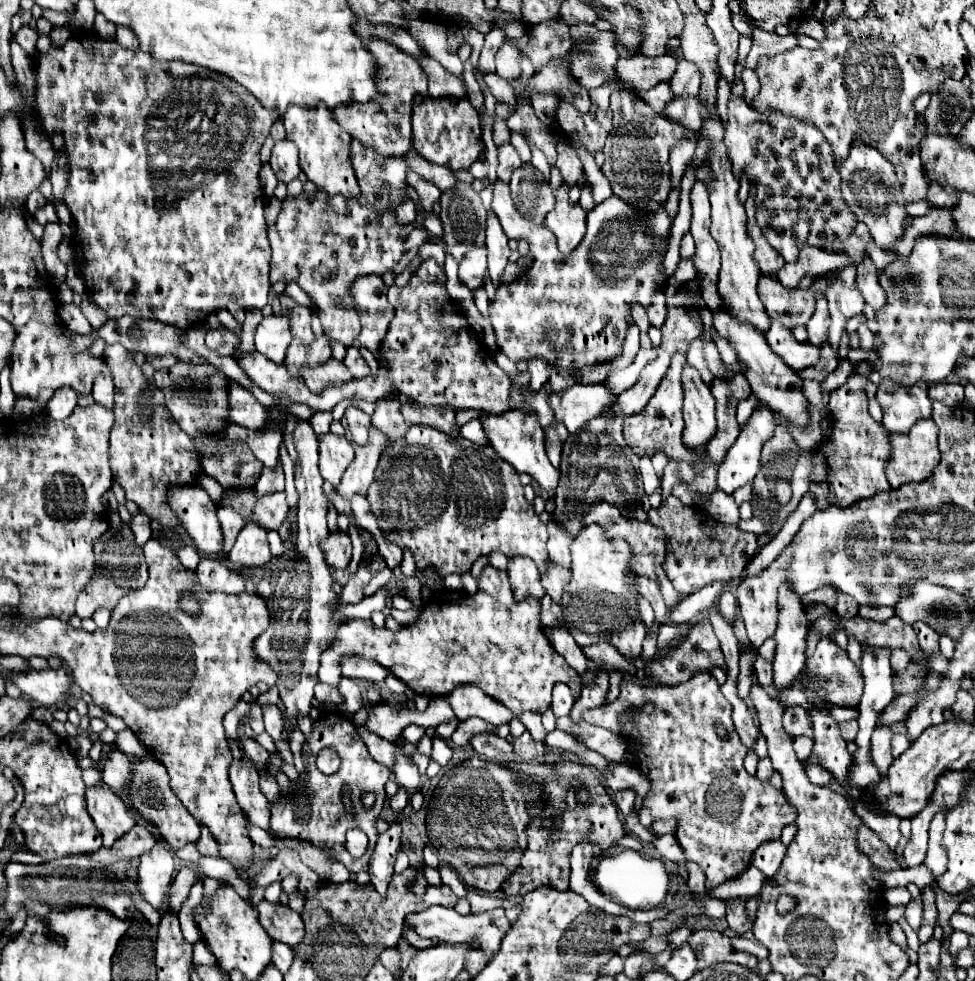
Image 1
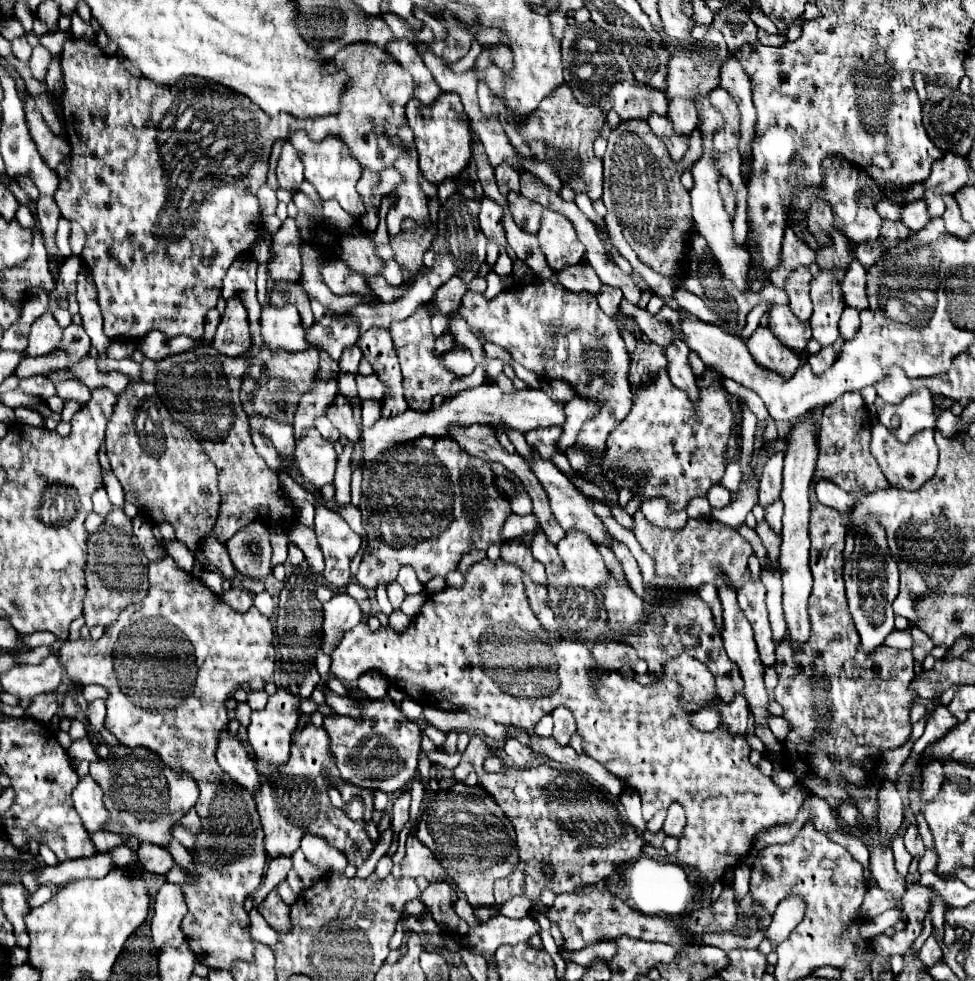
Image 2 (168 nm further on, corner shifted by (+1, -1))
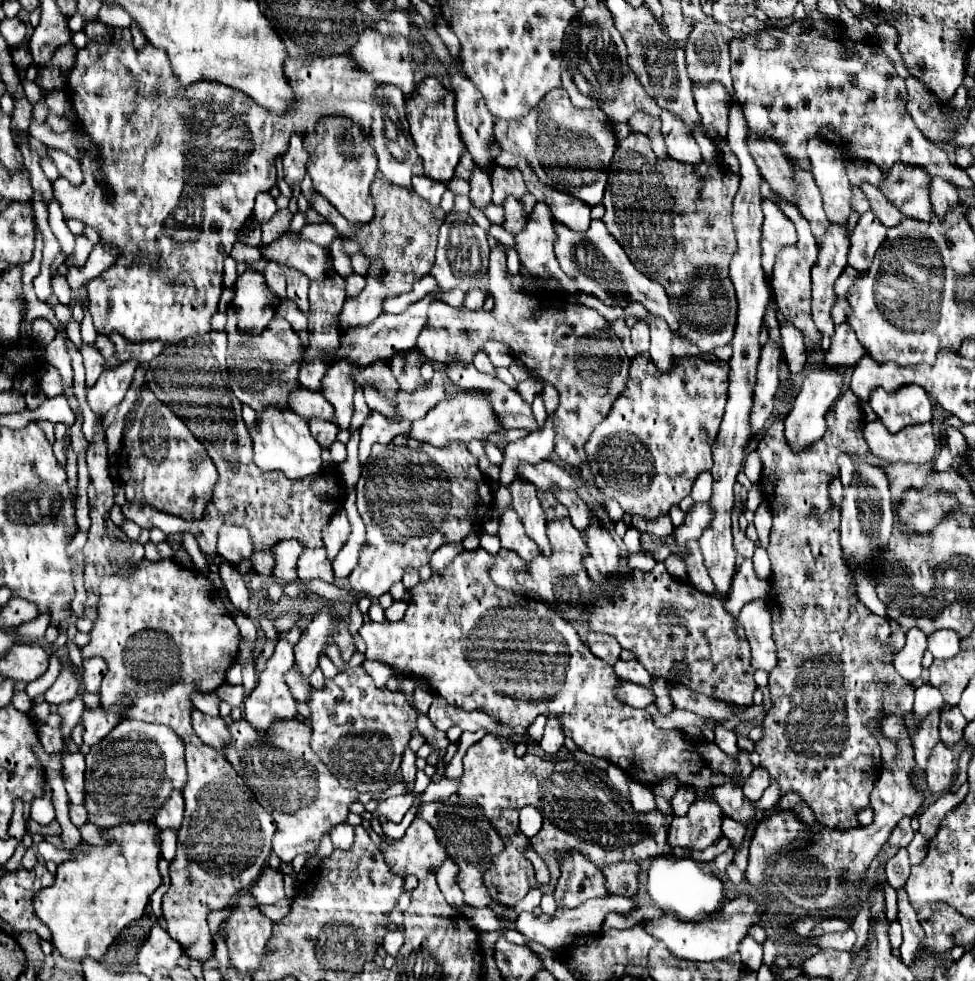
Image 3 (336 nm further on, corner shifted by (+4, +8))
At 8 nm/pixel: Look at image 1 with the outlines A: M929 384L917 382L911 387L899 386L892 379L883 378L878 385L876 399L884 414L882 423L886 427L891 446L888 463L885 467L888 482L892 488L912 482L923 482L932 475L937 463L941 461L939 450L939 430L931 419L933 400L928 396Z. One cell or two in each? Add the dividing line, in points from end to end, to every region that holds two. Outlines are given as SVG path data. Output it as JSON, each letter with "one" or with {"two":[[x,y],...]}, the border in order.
{"A":{"two":[[929,417],[921,417],[907,432],[891,433]]}}

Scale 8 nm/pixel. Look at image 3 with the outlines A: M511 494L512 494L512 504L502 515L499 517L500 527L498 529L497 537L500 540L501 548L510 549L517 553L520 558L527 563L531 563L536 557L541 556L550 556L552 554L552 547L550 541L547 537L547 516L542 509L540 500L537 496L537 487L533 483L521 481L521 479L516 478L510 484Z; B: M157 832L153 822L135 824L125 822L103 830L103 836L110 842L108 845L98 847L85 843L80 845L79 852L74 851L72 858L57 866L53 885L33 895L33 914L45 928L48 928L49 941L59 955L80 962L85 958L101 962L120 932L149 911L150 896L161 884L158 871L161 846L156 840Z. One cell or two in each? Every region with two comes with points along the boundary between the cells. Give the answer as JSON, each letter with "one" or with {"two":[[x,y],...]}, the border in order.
{"A":{"two":[[511,505],[518,515],[527,536],[541,553]]},"B":"one"}

